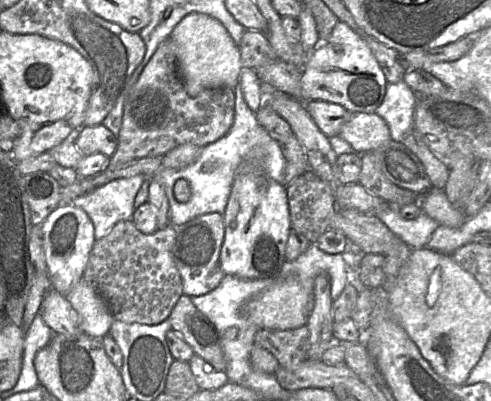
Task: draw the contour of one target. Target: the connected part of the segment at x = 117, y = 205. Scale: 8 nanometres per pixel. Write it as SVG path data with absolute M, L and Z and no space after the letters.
M140 174L115 179L70 203L88 214L94 226L95 240L99 240L107 236L119 221L132 219L135 197L147 179Z

